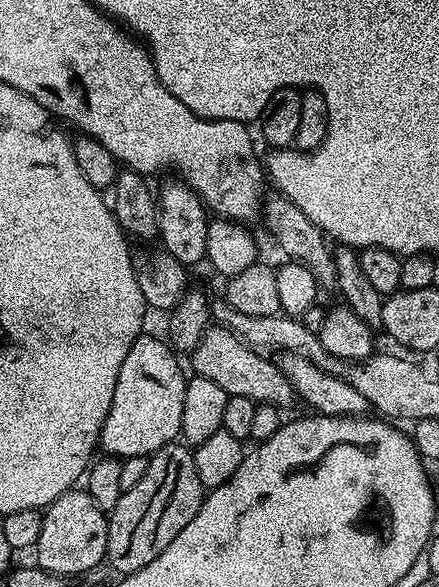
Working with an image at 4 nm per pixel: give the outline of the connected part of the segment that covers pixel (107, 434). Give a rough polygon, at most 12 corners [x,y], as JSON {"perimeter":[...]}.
{"perimeter":[[137,334],[99,446],[150,457],[180,435],[186,374]]}

